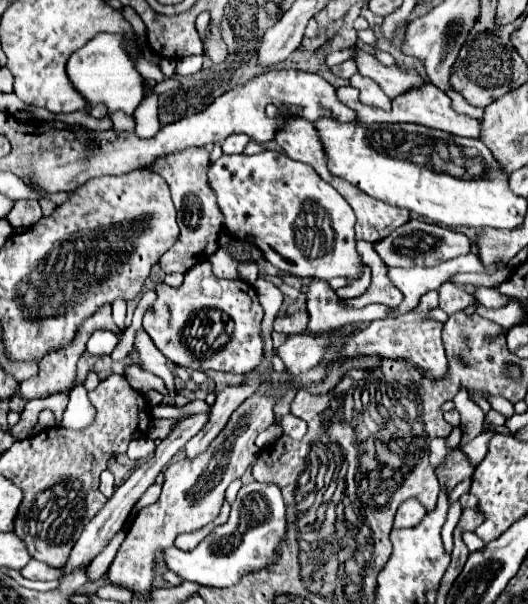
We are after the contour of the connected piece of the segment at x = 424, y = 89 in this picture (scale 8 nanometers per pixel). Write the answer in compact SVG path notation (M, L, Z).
M428 82L426 86L420 86L418 90L408 90L406 94L400 94L398 98L392 100L392 108L390 110L382 110L376 106L366 106L358 100L358 90L354 90L352 86L342 86L336 90L338 100L348 106L350 110L356 112L356 122L360 124L374 124L374 122L414 122L414 124L422 124L428 128L436 128L436 130L444 130L456 136L466 136L466 138L478 138L480 134L480 122L476 118L458 114L452 106L450 106L450 98L446 92L438 90L432 82Z

